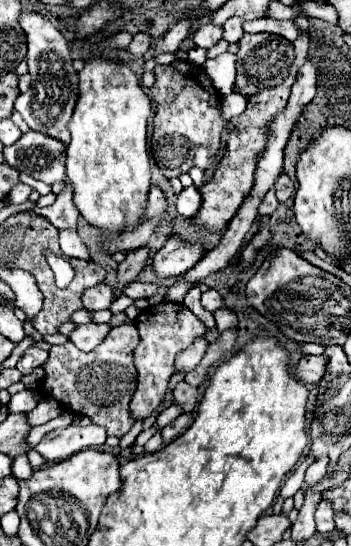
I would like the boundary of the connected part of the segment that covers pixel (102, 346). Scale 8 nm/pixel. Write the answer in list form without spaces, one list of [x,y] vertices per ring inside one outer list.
[[[120,324],[110,328],[108,336],[92,352],[80,352],[68,342],[52,346],[50,358],[44,364],[44,394],[58,400],[74,414],[88,416],[94,424],[104,426],[108,436],[124,436],[134,424],[128,406],[132,394],[136,392],[136,368],[132,362],[132,354],[138,342],[140,336],[136,326]]]

